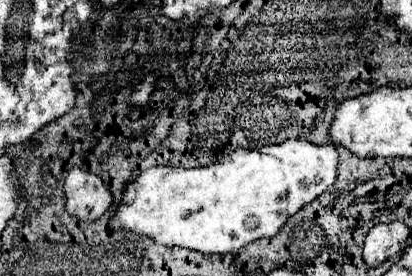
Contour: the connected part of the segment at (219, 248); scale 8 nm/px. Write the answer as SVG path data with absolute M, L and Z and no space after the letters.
M289 139L279 145L261 149L237 149L223 161L209 167L151 167L143 171L135 181L127 183L121 203L117 205L115 215L109 219L109 227L115 231L139 233L163 247L183 247L201 251L205 255L235 253L257 239L275 237L279 229L289 221L289 217L295 215L303 205L315 201L323 191L327 191L335 177L337 149L333 145L317 147L301 139Z

